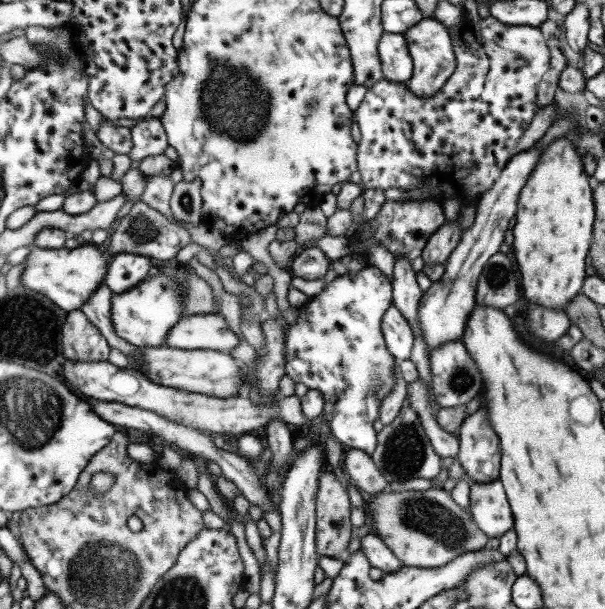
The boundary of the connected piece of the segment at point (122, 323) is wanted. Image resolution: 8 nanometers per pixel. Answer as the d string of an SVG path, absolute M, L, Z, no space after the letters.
M157 273L145 277L137 286L123 294L113 294L110 302L110 324L118 338L140 348L164 347L164 337L182 315L182 290L177 281Z

